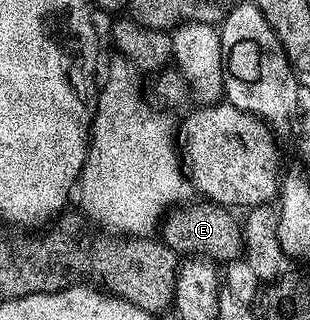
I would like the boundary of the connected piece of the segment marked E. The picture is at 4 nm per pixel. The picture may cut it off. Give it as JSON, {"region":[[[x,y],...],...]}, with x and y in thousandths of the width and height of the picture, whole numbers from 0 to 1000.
{"region":[[[600,631],[535,663],[513,703],[513,747],[587,803],[655,800],[690,819],[735,819],[781,809],[790,781],[784,700],[748,659],[719,638]]]}

